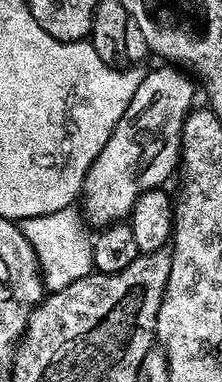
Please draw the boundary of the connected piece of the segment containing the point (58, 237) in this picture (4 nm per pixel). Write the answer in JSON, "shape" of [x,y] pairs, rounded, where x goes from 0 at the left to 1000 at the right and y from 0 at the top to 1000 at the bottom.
{"shape":[[[324,542],[221,563],[167,563],[81,581],[81,594],[113,615],[176,683],[176,712],[194,717],[198,749],[252,767],[347,730],[396,725],[428,702],[414,623],[396,615],[401,592],[360,550]]]}

